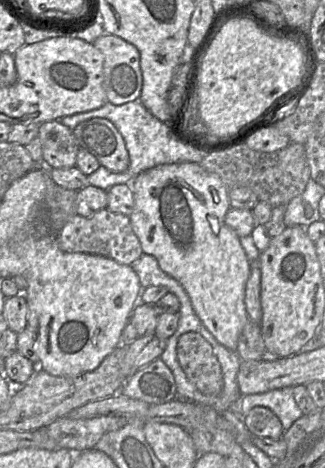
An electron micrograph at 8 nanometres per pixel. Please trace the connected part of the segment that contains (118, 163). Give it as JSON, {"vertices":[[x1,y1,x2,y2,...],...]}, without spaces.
{"vertices":[[105,118,79,123,72,133,80,148,86,149,106,169,121,173,130,165,125,141,116,127]]}

